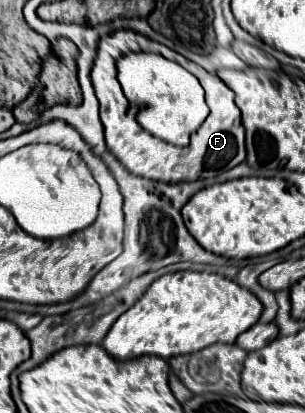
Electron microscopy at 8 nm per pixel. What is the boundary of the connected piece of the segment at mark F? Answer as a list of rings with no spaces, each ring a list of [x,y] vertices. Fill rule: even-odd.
[[[118,30],[106,38],[100,40],[98,46],[98,56],[92,66],[92,84],[96,90],[96,98],[100,102],[100,120],[104,124],[104,136],[106,136],[106,146],[108,150],[124,164],[128,172],[134,176],[174,184],[174,182],[192,182],[192,180],[204,180],[204,178],[214,178],[234,166],[238,166],[246,158],[246,148],[244,148],[244,126],[240,122],[240,110],[234,104],[234,92],[214,74],[206,72],[192,60],[184,58],[182,54],[166,48],[164,44],[158,44],[154,40],[148,40],[140,34],[134,34],[130,30]],[[128,52],[152,52],[152,54],[162,54],[168,60],[178,62],[184,66],[190,74],[194,74],[204,92],[206,92],[206,104],[210,108],[208,118],[204,124],[192,134],[192,142],[188,148],[176,148],[164,140],[154,138],[148,134],[138,122],[134,120],[134,110],[130,108],[130,102],[126,102],[126,96],[122,94],[122,86],[116,78],[116,60],[122,54]]]

